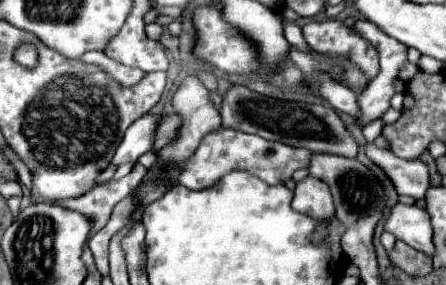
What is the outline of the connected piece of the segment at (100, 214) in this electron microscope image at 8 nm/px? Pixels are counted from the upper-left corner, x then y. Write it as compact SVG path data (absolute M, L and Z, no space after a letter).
M137 162L133 166L133 170L117 182L99 184L79 198L71 198L71 200L63 200L63 202L49 202L49 204L63 206L63 208L69 208L69 210L83 214L91 222L91 230L89 230L89 238L91 238L107 224L113 206L119 200L123 200L125 196L129 196L141 184L145 172L147 172L147 168Z

